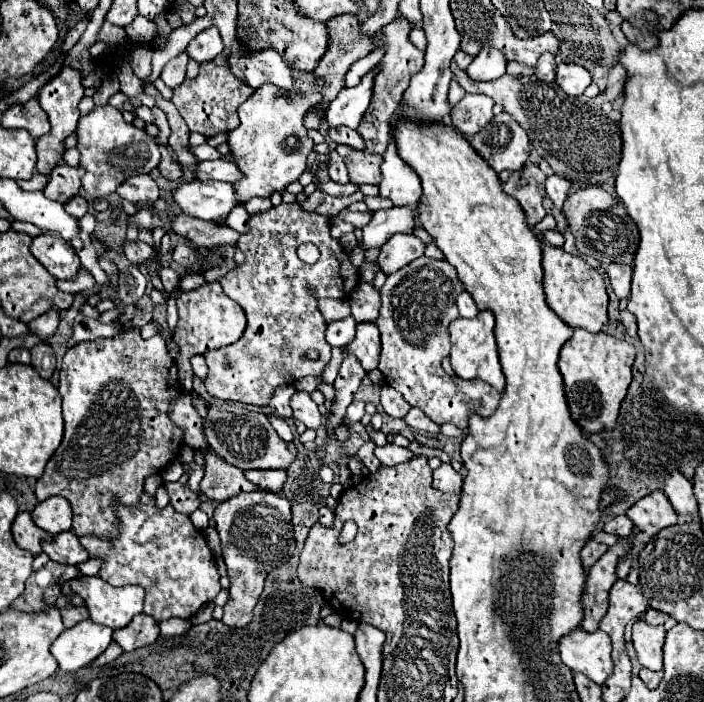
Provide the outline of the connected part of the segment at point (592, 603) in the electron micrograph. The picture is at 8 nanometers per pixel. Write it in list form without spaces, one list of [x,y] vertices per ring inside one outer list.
[[[633,535],[619,539],[619,543],[609,547],[609,551],[587,571],[587,587],[583,595],[585,619],[581,621],[581,629],[589,633],[599,629],[599,621],[607,613],[609,589],[617,581],[617,573],[615,573],[617,561],[627,553],[631,545],[633,545]]]

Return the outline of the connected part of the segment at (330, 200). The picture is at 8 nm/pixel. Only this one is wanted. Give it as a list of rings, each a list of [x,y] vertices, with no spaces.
[[[358,190],[350,196],[346,197],[335,197],[331,195],[325,195],[322,203],[315,210],[316,213],[333,218],[338,215],[338,213],[350,206],[352,203],[363,201],[365,196]]]

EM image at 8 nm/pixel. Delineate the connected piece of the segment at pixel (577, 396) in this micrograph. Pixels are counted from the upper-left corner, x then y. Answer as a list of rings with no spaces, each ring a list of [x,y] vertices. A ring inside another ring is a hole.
[[[575,329],[573,337],[563,345],[559,355],[559,371],[565,381],[565,395],[575,421],[581,425],[585,435],[613,429],[619,405],[625,399],[631,383],[631,367],[635,361],[635,347],[627,341],[615,339],[609,333],[587,333]]]

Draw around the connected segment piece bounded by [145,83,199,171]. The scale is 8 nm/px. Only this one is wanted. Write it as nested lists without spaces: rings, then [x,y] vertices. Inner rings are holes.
[[[147,83],[145,85],[145,93],[151,95],[155,99],[155,105],[159,109],[163,109],[167,113],[167,119],[169,119],[169,127],[171,127],[171,137],[169,137],[169,147],[173,151],[173,155],[177,157],[177,161],[183,165],[183,167],[189,167],[189,169],[197,169],[199,165],[199,159],[191,153],[189,149],[189,129],[187,129],[187,123],[183,121],[183,117],[179,115],[179,111],[175,109],[175,105],[167,99],[161,97],[161,93],[155,89],[153,83]]]

